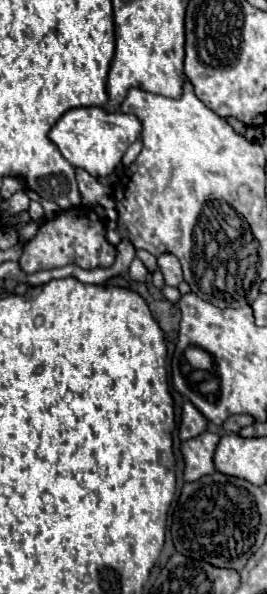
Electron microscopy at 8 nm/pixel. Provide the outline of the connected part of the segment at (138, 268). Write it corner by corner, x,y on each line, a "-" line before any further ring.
134,258
134,260
132,260
132,264
130,264
130,276
132,276
132,280
136,280
136,282
142,282
142,280
148,276
148,268
142,264
140,258

